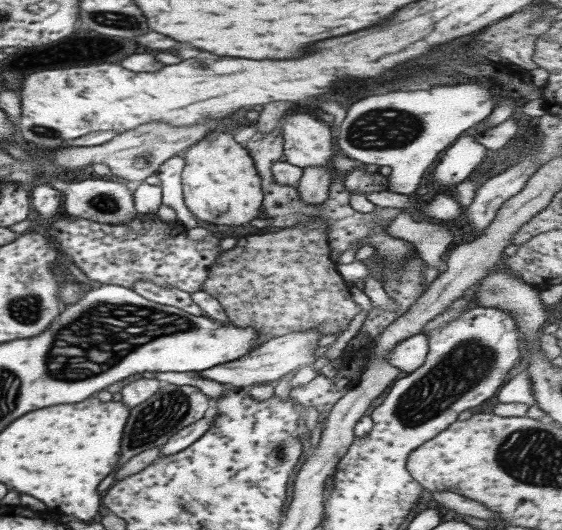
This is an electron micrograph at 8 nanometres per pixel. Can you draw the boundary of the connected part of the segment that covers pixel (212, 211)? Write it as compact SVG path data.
M210 131L202 140L192 144L182 152L184 166L181 170L181 191L184 204L188 212L200 224L242 226L248 224L258 216L258 208L262 200L260 177L253 165L253 160L248 156L245 148L233 140L229 132Z

